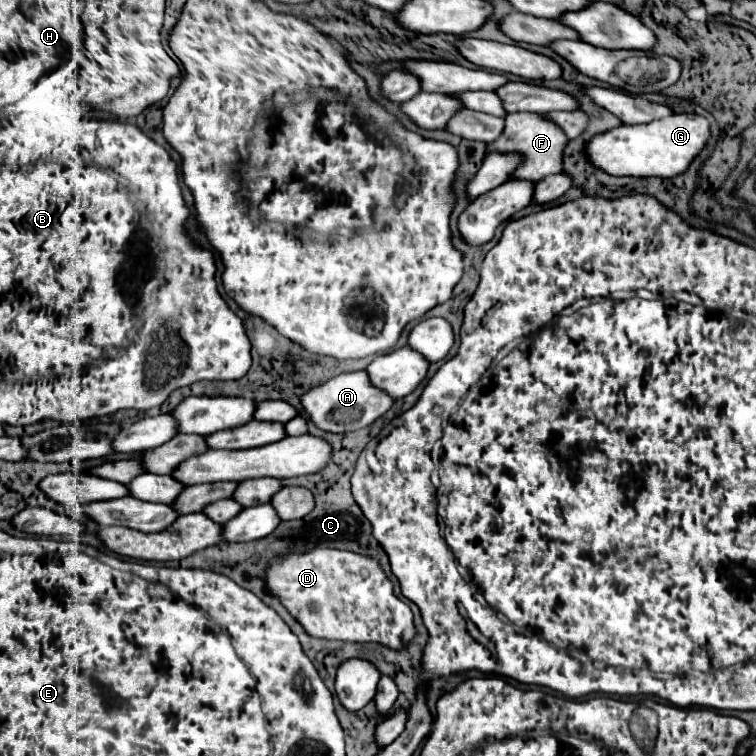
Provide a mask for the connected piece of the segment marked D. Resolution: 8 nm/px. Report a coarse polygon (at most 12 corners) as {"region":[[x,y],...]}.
{"region":[[277,555],[267,593],[315,639],[417,635],[379,559]]}

